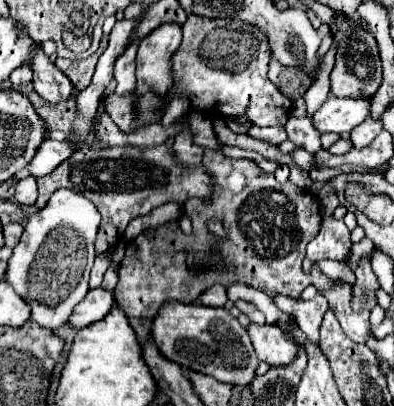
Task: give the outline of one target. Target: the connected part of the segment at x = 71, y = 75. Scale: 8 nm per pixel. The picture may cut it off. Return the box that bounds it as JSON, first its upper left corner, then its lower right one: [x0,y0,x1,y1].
[55,36,107,92]

